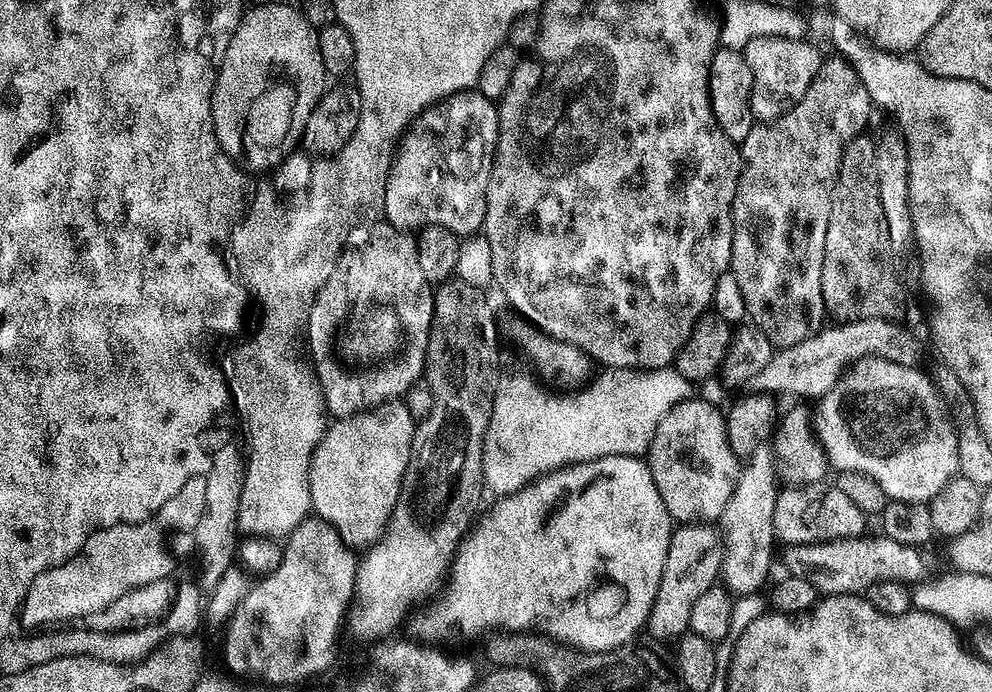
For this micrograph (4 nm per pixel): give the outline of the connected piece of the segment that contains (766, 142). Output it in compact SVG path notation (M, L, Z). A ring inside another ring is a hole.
M843 58L836 60L825 59L820 65L818 74L814 74L814 82L810 82L810 90L790 110L786 110L777 120L753 123L750 134L746 134L743 144L739 145L742 167L740 170L740 190L734 198L732 207L732 221L734 222L734 238L732 239L732 263L730 270L734 278L738 278L738 286L742 286L742 298L746 298L747 319L777 349L792 346L802 342L812 335L814 330L819 329L825 323L826 309L822 298L822 258L826 250L826 226L830 218L830 202L832 201L832 186L836 182L836 175L840 169L840 159L844 148L856 136L865 131L868 124L868 115L874 112L874 105L866 86L862 86L862 78L853 70L848 61Z

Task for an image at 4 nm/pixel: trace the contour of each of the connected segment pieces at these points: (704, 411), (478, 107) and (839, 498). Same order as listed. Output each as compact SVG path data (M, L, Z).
M701 398L681 400L665 414L662 422L658 422L656 433L648 447L648 469L654 478L654 486L658 486L662 506L666 506L669 516L681 525L719 521L734 488L738 458L728 449L726 420L719 412L715 405L708 404Z
M479 90L459 92L432 105L420 115L404 136L392 159L392 169L386 184L383 219L396 228L419 230L440 226L458 237L479 233L486 218L486 190L496 157L496 143L500 133L500 114L497 105Z
M827 483L798 484L781 487L776 493L776 505L772 515L772 528L776 531L776 540L781 545L821 544L831 540L854 540L865 535L866 517L842 490Z

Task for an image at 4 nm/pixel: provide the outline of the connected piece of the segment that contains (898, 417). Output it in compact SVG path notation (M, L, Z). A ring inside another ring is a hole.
M876 356L864 357L856 364L851 365L829 392L819 397L820 413L817 411L814 416L816 438L824 448L824 454L833 469L866 474L870 478L874 478L874 482L878 482L878 486L882 486L882 490L888 495L889 500L901 500L907 504L927 504L934 498L934 494L938 494L938 490L942 490L942 486L946 486L946 482L953 480L958 472L957 429L955 427L952 429L952 424L948 421L948 412L944 409L944 404L940 401L935 386L920 371L919 367L907 368L898 362L884 361Z

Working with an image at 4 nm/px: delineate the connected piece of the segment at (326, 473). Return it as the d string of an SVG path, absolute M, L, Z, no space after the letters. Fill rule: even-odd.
M393 402L331 423L320 439L312 455L308 475L312 512L339 534L345 548L367 550L379 543L388 531L388 520L398 502L400 487L412 457L412 435L416 432L416 425L410 410L403 403Z

